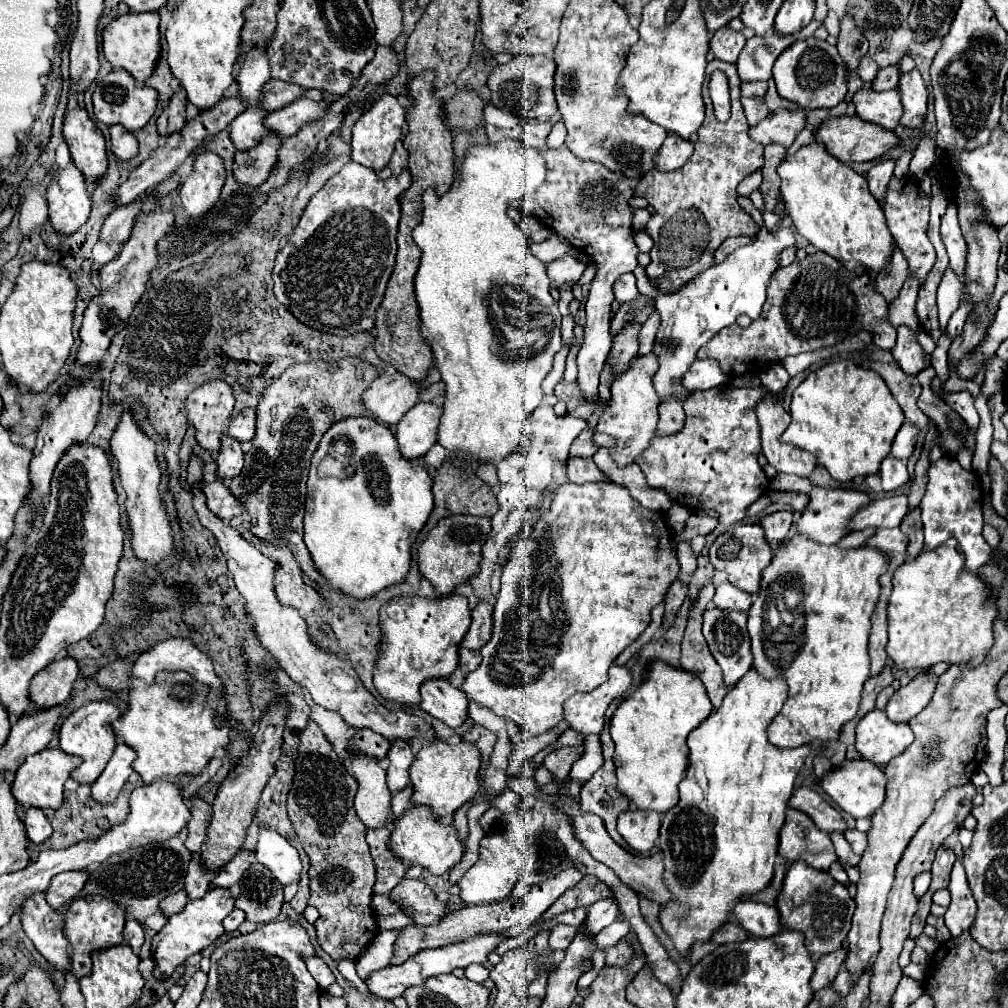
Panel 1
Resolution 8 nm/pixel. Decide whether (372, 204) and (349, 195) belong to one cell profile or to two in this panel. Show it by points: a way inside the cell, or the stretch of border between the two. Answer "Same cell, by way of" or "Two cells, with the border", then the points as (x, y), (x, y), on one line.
Same cell, by way of (360, 197)

